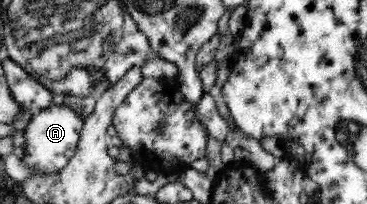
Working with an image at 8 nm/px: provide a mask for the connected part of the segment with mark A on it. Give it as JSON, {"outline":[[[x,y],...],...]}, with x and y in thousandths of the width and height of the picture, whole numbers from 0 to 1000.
{"outline":[[[139,515],[123,539],[95,544],[63,657],[63,765],[52,775],[57,809],[79,828],[90,858],[153,858],[207,755],[229,588],[188,520]]]}

